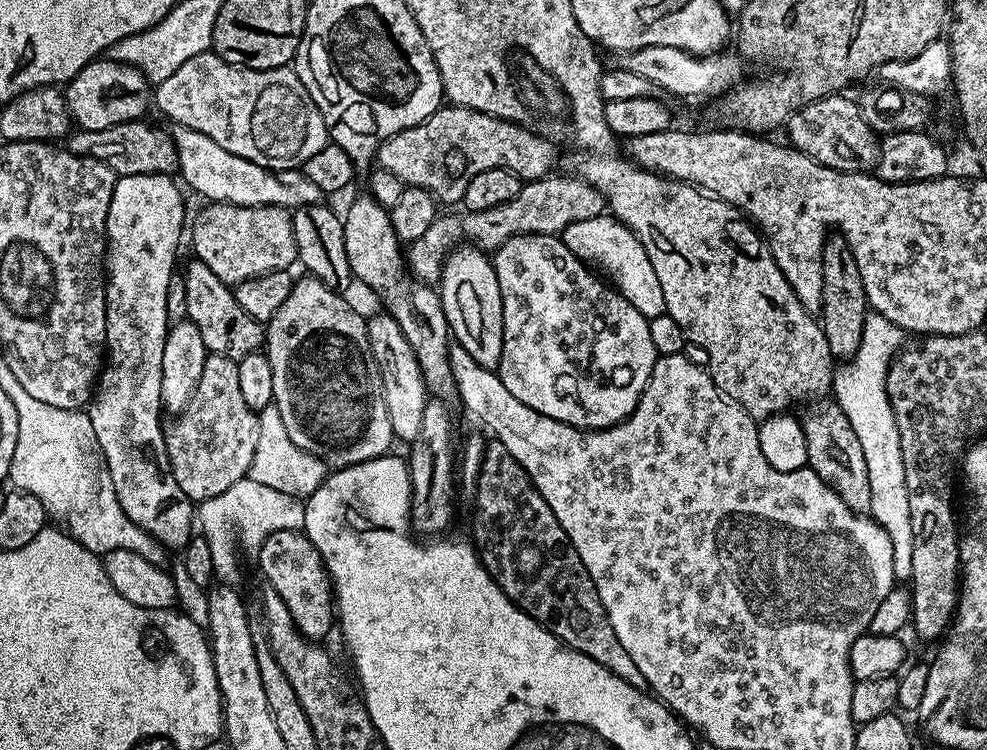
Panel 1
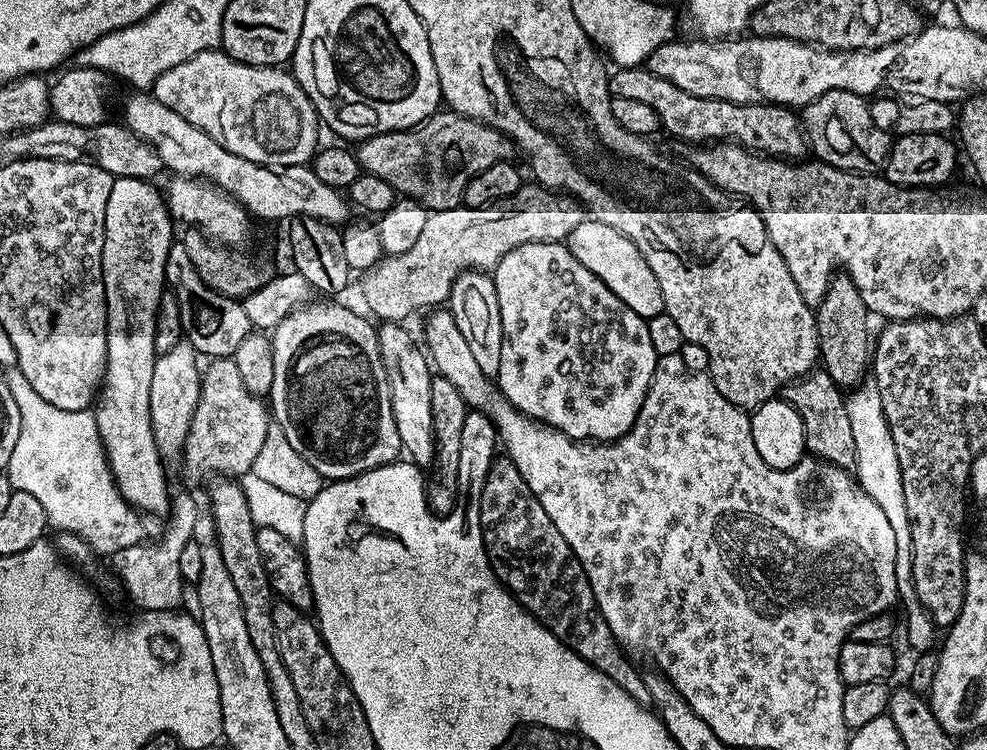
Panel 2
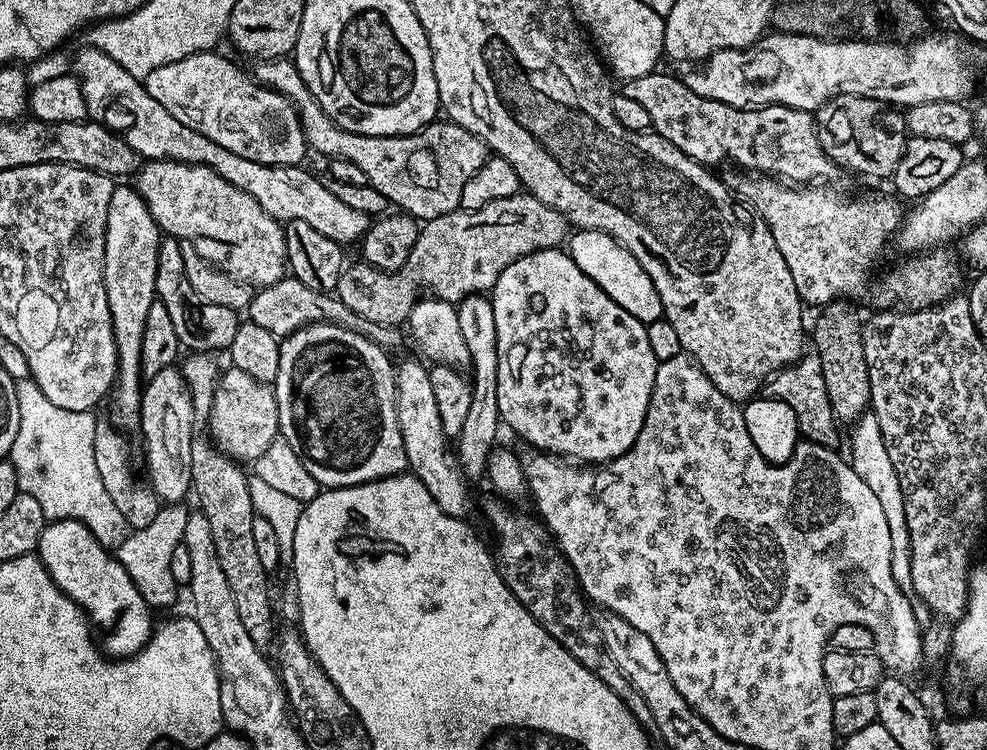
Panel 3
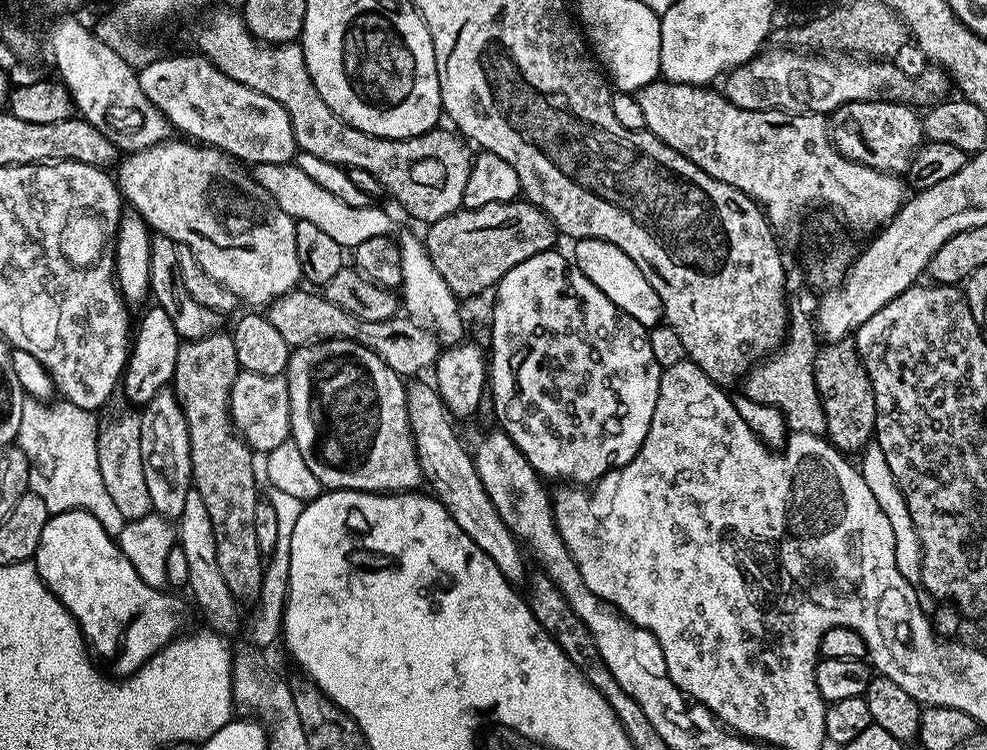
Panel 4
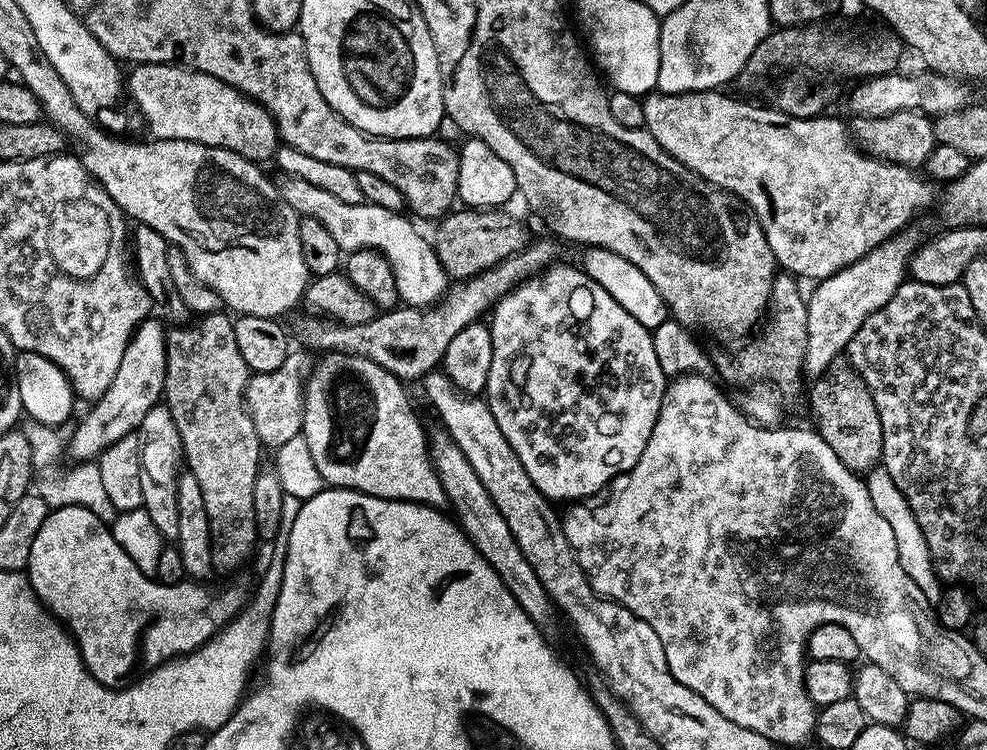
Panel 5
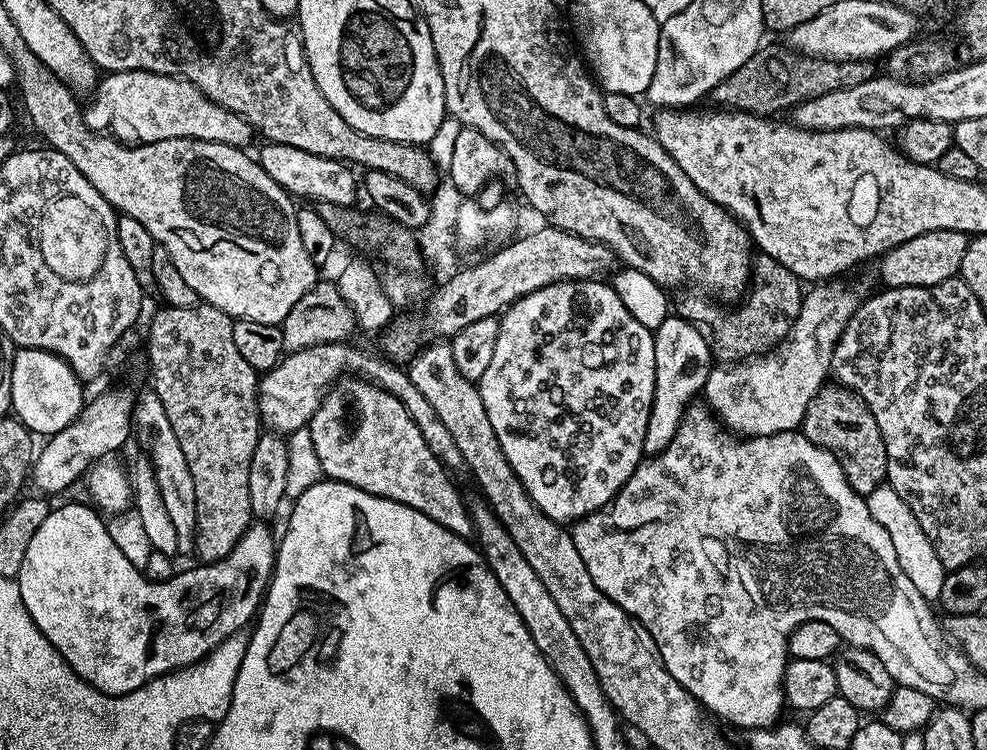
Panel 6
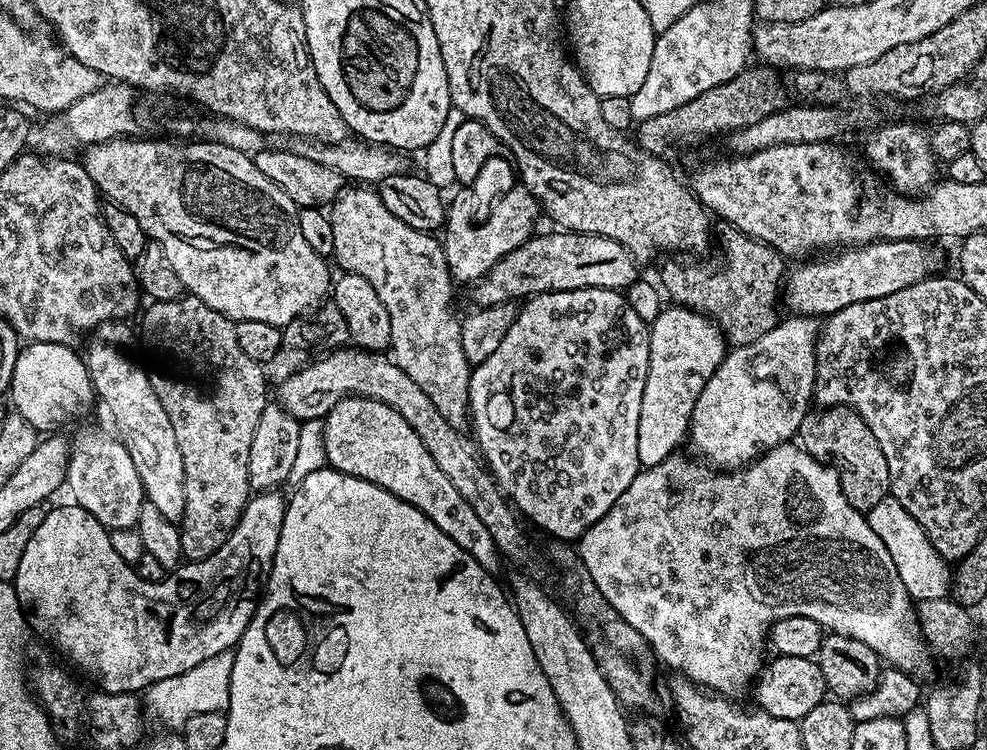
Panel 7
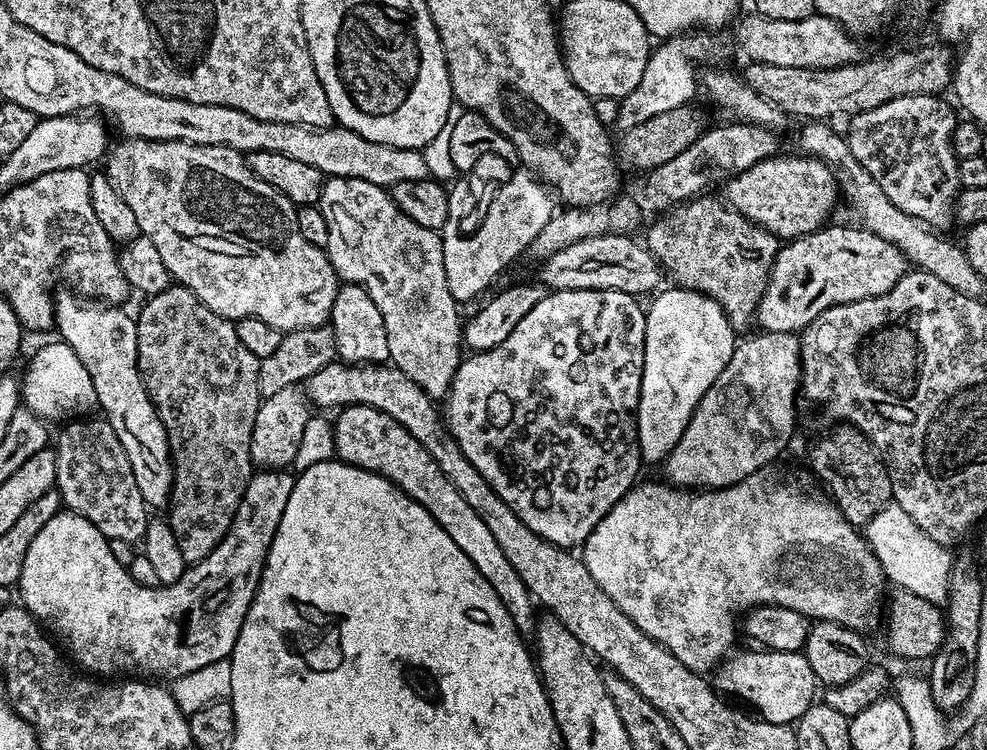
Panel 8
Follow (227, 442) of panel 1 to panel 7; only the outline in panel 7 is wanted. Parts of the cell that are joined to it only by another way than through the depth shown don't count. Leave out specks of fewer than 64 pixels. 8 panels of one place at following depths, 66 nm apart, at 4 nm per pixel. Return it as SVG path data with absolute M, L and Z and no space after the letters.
M355 346L338 348L335 352L313 359L311 364L298 370L298 374L290 374L290 378L286 378L278 386L278 392L280 407L301 422L323 420L328 411L347 396L365 396L386 402L386 406L398 410L398 414L402 414L402 418L406 418L406 422L414 426L418 438L422 438L422 446L430 450L430 458L434 458L434 463L442 470L442 474L450 478L452 485L458 489L458 494L462 494L462 498L470 502L474 514L482 518L486 530L490 530L490 538L494 538L501 553L505 557L527 554L528 536L524 533L525 525L478 455L473 441L461 429L450 426L450 422L446 422L446 418L442 418L442 413L434 407L434 402L430 402L430 397L410 379L410 374L406 374L406 370L398 367L396 361L384 352L365 352L363 348Z

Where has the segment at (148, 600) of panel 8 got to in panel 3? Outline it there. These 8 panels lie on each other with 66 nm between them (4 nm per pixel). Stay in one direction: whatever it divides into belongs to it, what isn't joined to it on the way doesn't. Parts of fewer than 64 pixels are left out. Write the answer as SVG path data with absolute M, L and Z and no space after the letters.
M54 520L45 523L40 535L38 555L46 566L52 583L57 584L78 607L83 608L85 616L97 629L100 627L104 631L104 637L99 637L98 644L105 656L127 658L135 656L146 646L154 631L154 623L152 624L154 609L147 604L138 587L131 581L126 566L109 549L100 545L98 538L85 524L77 520Z

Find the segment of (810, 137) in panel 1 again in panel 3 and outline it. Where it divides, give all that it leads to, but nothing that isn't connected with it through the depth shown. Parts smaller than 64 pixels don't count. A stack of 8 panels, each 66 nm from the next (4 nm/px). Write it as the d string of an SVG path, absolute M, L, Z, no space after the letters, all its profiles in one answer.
M836 96L821 106L814 115L818 142L822 142L822 148L826 150L826 154L837 169L849 168L850 171L861 172L864 176L886 176L886 178L894 176L895 168L905 153L906 136L903 132L891 132L884 124L880 101L861 96Z

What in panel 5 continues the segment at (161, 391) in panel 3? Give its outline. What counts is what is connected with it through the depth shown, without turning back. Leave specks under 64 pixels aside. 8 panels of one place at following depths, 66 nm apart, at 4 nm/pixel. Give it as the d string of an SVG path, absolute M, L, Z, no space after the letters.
M157 406L142 419L138 429L140 439L140 460L143 508L150 514L150 521L160 531L163 539L175 541L178 534L178 494L176 481L182 471L182 453L178 426L166 406Z

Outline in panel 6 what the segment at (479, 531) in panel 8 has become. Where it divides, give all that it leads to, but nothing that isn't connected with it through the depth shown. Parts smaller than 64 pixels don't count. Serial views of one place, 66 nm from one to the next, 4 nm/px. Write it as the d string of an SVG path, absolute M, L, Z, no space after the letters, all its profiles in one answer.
M356 374L345 375L328 389L307 428L327 479L402 502L459 536L473 535L468 504L448 477L449 469L434 458L406 406L385 388Z

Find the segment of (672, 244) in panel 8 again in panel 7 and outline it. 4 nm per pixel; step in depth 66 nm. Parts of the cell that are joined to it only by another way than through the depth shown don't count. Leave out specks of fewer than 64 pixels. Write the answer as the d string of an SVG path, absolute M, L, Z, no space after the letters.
M728 226L723 230L718 236L720 264L695 264L692 258L668 258L672 260L661 266L659 283L673 305L701 312L720 327L729 345L746 346L758 342L762 334L774 330L778 323L776 304L778 308L782 300L786 260L775 248L737 228Z

